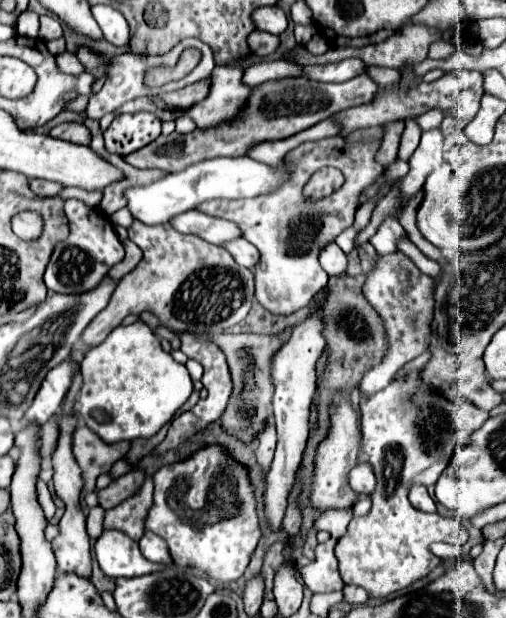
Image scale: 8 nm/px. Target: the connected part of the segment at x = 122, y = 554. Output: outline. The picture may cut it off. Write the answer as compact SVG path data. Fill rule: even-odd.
M104 531L96 541L96 559L100 569L108 577L140 577L146 573L154 573L164 569L164 565L156 565L148 561L134 539L130 539L122 531Z

